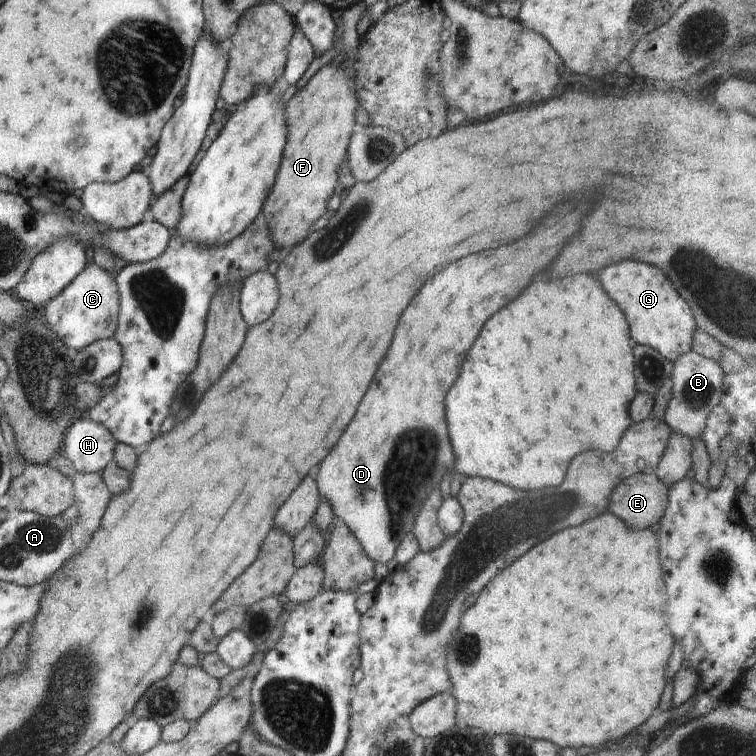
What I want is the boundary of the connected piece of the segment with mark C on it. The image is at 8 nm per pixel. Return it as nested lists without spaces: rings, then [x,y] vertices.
[[[91,263],[39,313],[49,330],[65,344],[69,354],[85,349],[99,339],[112,338],[117,333],[117,317],[120,313],[116,276]]]

